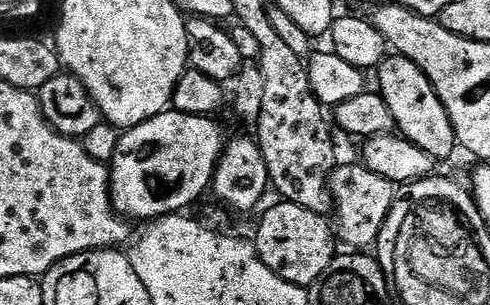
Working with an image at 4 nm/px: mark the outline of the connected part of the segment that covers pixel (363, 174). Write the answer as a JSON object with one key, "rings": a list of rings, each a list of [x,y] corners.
{"rings":[[[347,163],[344,167],[343,164],[336,166],[331,173],[329,186],[333,200],[333,219],[337,224],[338,238],[342,242],[344,239],[345,242],[352,243],[355,246],[352,248],[355,249],[371,249],[379,242],[379,234],[385,225],[385,217],[389,217],[397,187],[365,165],[356,163]]]}

